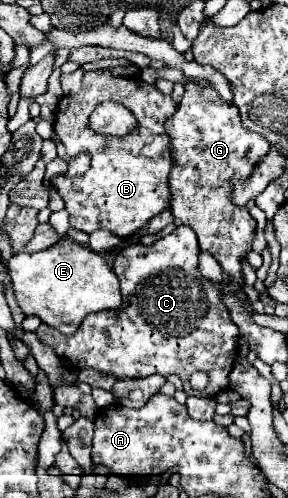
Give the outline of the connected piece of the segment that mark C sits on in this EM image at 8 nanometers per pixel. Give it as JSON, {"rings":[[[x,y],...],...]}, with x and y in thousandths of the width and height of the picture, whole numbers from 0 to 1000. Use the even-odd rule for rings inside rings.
{"rings":[[[618,454],[597,470],[521,494],[479,486],[424,498],[396,522],[396,546],[417,558],[431,618],[417,627],[333,627],[333,635],[306,635],[250,675],[208,675],[208,667],[167,659],[167,651],[139,651],[125,675],[250,739],[326,739],[354,751],[396,755],[403,763],[611,751],[632,759],[646,791],[750,795],[764,783],[792,779],[792,751],[823,715],[826,659],[806,651],[778,610],[764,610],[764,578],[736,574],[688,546],[688,510],[681,470],[653,454]],[[688,743],[715,747],[729,759],[729,771],[694,787],[660,775],[660,755]]]}

